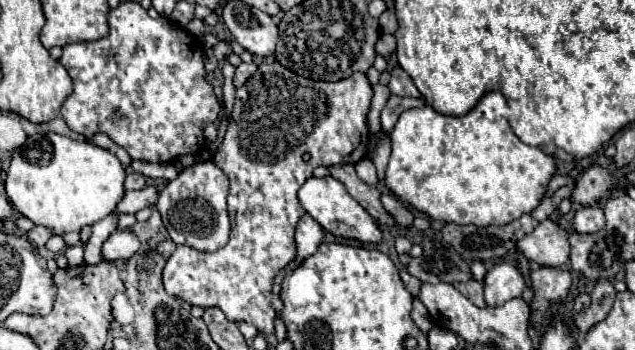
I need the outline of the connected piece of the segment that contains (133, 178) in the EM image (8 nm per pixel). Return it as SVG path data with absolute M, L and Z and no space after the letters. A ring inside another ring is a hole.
M130 172L130 174L126 176L124 186L126 186L126 190L142 190L142 188L146 186L146 182L144 182L144 176L142 176L142 174Z

